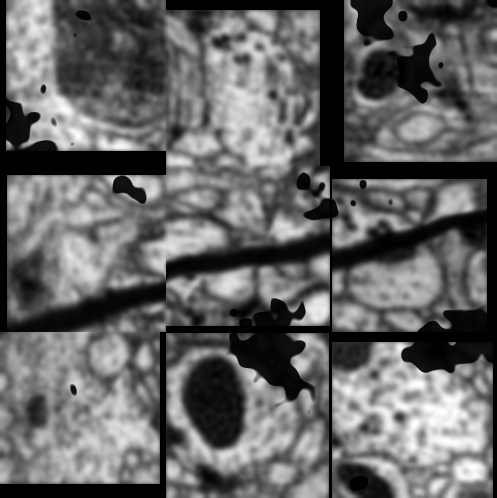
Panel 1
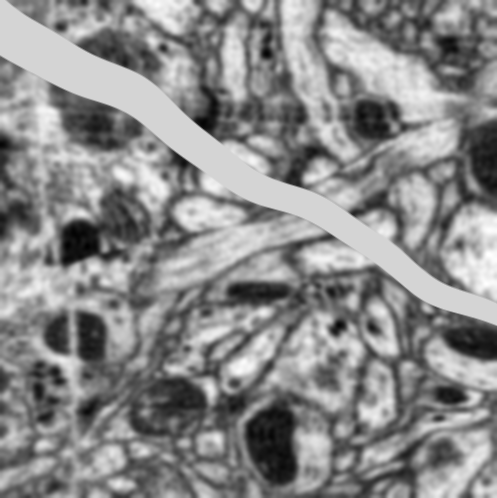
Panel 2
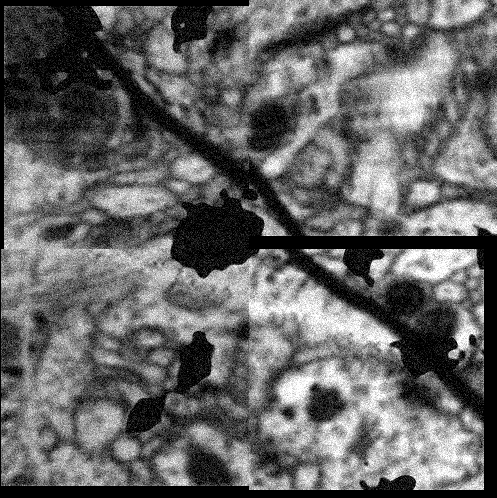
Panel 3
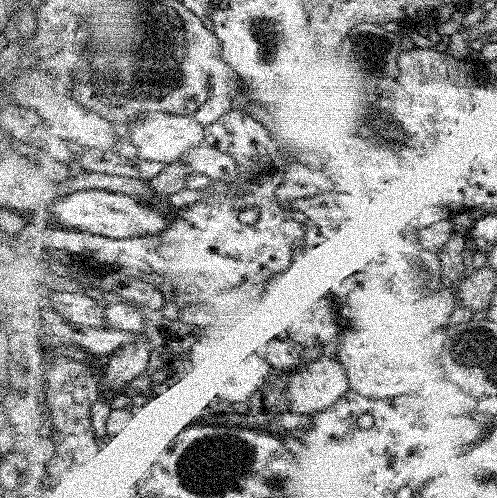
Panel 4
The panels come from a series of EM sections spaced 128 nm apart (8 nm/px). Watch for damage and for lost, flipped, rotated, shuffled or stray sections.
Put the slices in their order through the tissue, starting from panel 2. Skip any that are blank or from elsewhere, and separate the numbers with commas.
2, 3, 1, 4

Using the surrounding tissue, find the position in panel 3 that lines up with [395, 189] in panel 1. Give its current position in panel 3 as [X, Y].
[344, 222]

